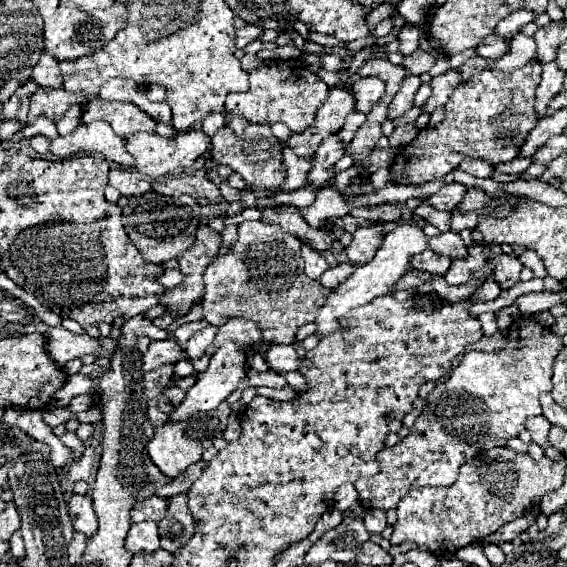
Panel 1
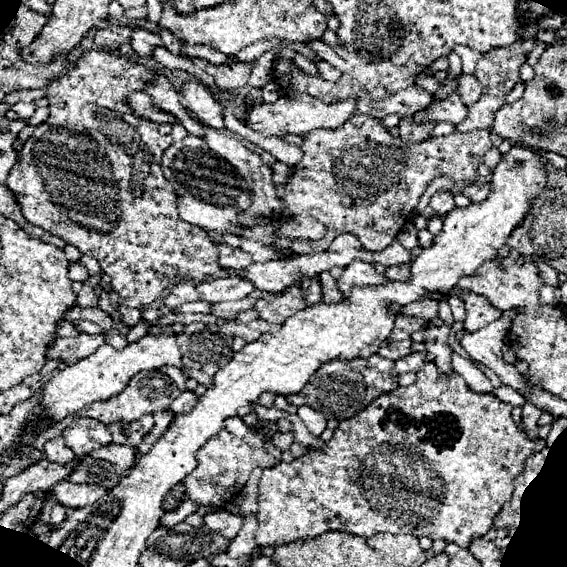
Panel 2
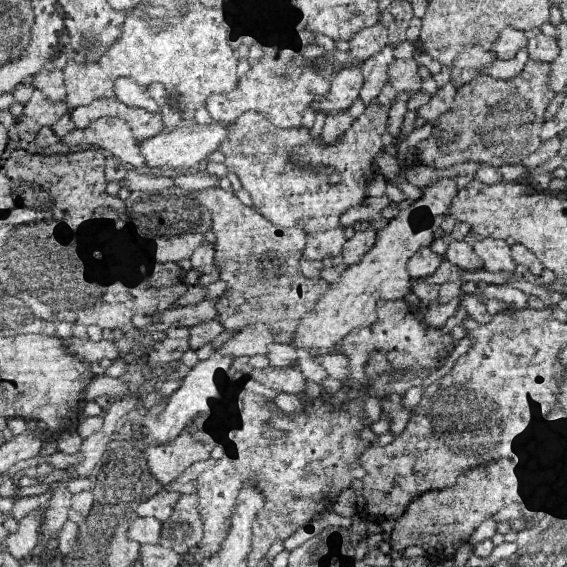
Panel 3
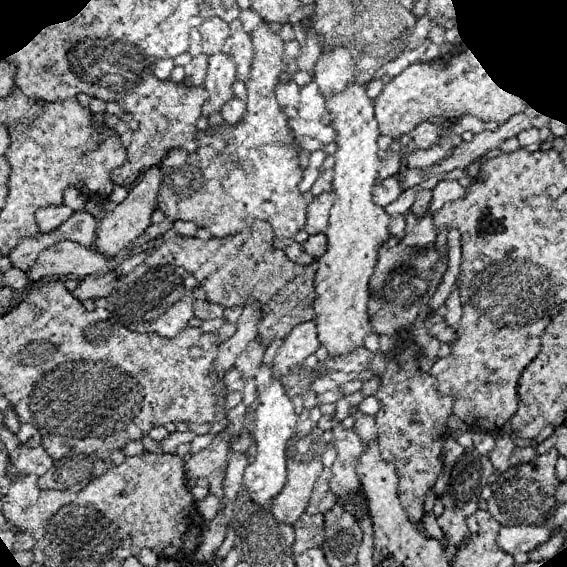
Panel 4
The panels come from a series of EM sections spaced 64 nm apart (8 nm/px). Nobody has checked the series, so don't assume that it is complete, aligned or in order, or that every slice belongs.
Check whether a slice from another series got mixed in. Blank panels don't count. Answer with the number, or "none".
none

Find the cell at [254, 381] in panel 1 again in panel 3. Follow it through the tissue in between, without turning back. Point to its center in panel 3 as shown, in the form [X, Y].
[291, 381]

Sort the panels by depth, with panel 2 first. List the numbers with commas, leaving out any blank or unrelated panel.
2, 4, 3, 1

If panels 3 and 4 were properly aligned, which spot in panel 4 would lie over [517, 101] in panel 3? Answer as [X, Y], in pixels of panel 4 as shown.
[370, 0]

